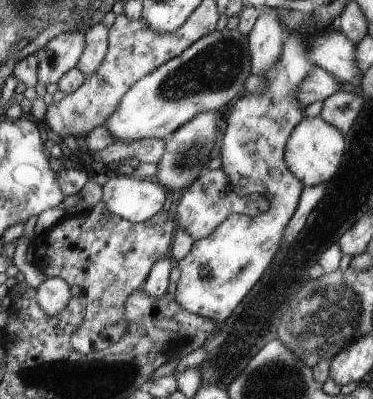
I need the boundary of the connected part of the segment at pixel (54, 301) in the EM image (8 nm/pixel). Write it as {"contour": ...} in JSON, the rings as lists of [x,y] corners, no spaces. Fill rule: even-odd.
{"contour":[[[58,276],[44,279],[35,289],[37,304],[49,315],[58,313],[70,299],[70,286]]]}

